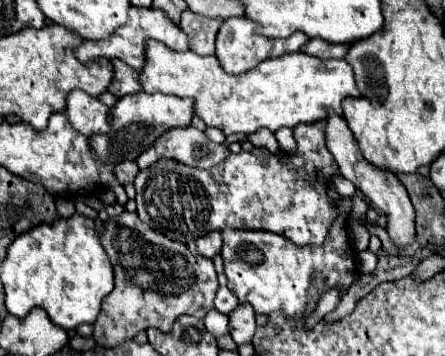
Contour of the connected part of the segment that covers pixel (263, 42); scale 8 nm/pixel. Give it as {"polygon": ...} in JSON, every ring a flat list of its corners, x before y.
{"polygon":[[230,17,222,23,222,27,218,31,218,37,216,37,216,57,220,59,222,69,226,73,230,73,230,75,246,73,246,71,254,69,258,63,262,63,264,59,300,51,310,39,310,37,306,37,306,33,300,33,300,31,290,35,288,39,268,39,268,37,260,35,256,29,258,29,258,23,250,21,248,17]]}

